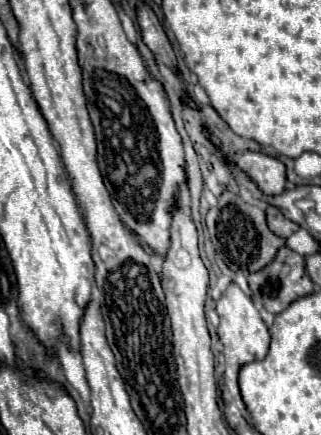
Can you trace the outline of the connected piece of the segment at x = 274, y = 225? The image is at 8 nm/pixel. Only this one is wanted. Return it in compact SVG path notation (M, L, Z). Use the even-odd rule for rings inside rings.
M277 206L267 208L267 224L269 224L269 230L273 234L279 234L281 238L289 238L293 232L299 230L299 224L287 220Z

